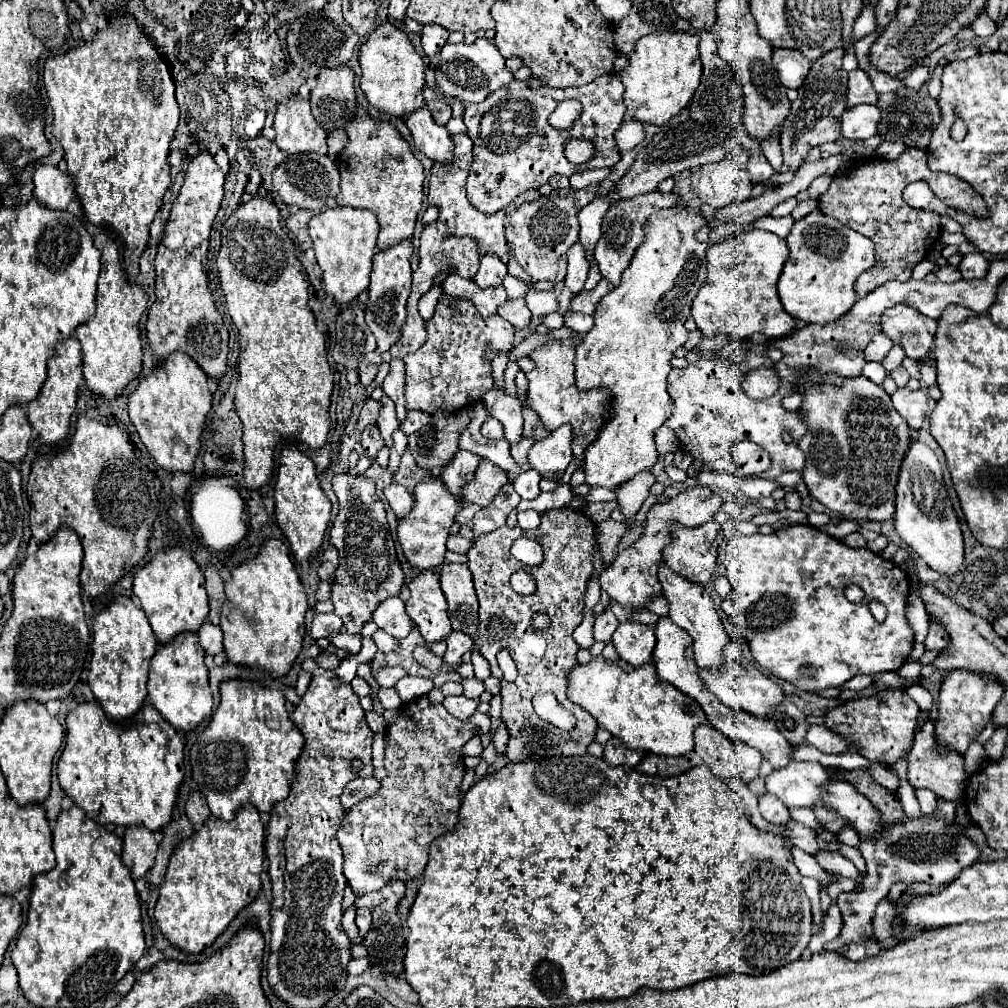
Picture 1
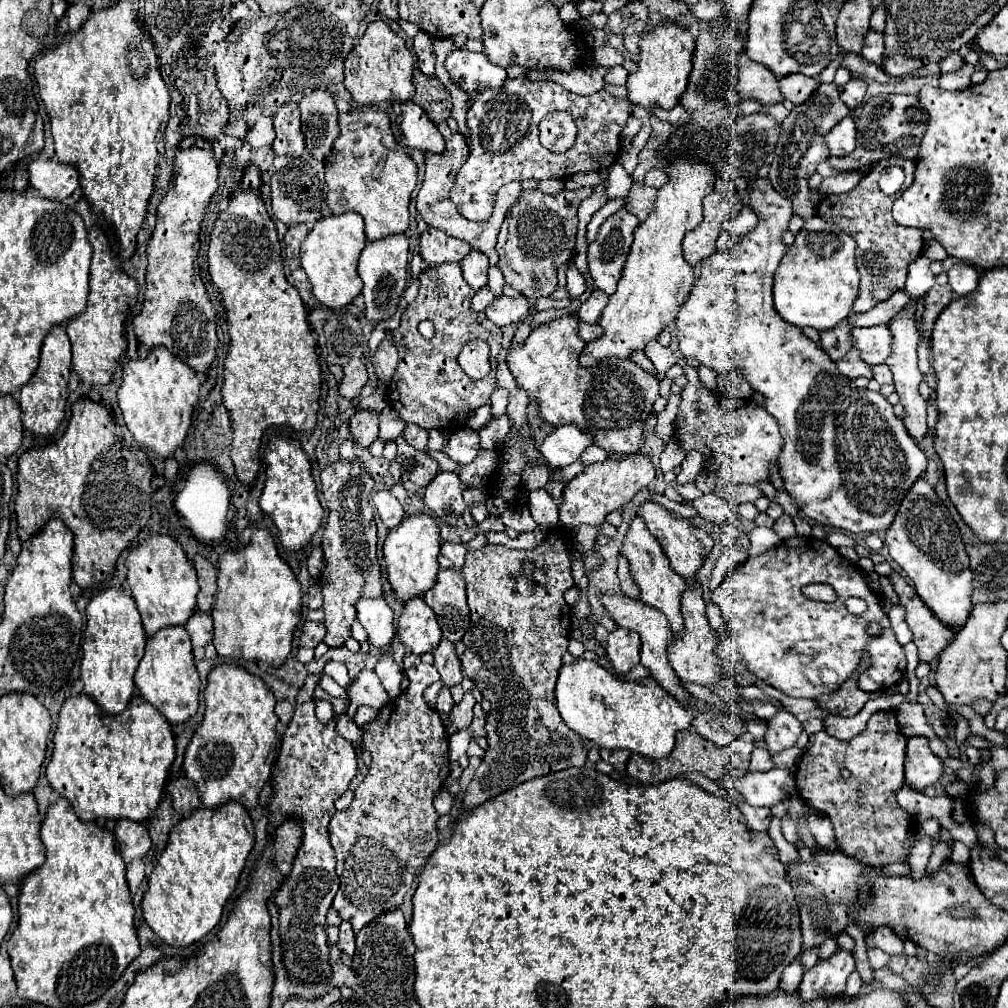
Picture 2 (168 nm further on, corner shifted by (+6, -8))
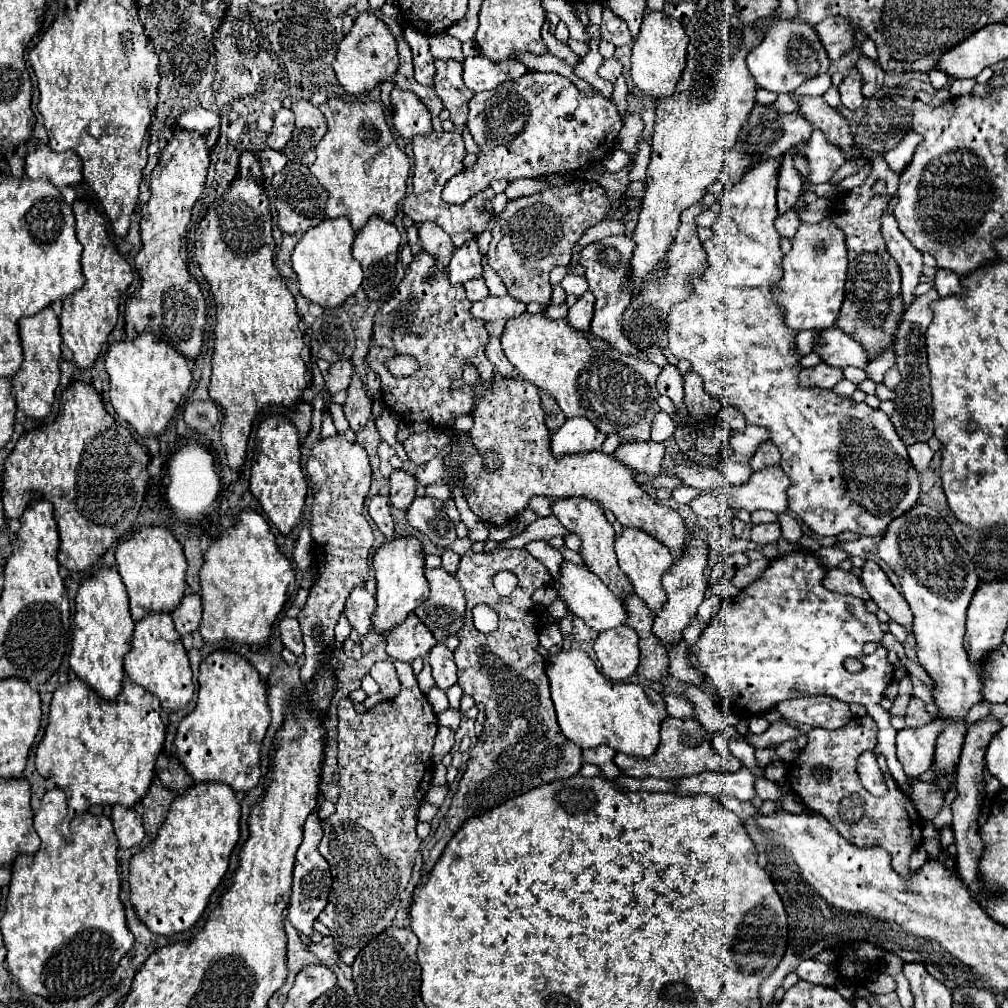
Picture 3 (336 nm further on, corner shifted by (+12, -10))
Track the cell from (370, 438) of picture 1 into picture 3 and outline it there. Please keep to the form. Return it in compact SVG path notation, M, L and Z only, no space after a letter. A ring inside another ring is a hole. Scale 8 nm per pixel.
M357 375L351 377L351 385L347 389L347 401L343 405L343 411L353 431L363 429L363 425L371 417L371 399L367 397L367 387L363 379Z

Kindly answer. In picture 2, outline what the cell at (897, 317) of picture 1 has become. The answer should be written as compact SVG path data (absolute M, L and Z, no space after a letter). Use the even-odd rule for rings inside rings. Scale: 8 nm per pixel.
M887 323L853 329L853 341L855 347L861 351L861 357L871 365L885 363L887 357L891 355L893 337Z

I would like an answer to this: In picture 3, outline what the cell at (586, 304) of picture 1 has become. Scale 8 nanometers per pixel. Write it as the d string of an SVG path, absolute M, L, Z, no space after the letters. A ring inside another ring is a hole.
M585 291L585 295L581 295L577 303L569 309L569 317L567 317L569 325L579 331L589 331L591 319L593 319L593 305L595 305L593 293Z

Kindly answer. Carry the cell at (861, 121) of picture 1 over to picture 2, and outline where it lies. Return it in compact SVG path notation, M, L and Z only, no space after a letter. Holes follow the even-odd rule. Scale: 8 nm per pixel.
M847 115L843 117L829 133L827 133L827 147L831 155L843 157L855 149L857 143L857 127L855 127L855 117Z

